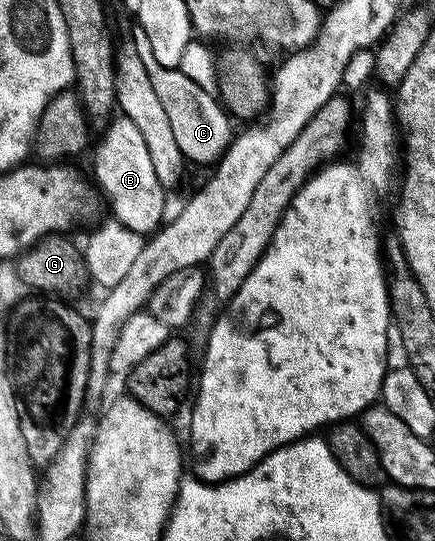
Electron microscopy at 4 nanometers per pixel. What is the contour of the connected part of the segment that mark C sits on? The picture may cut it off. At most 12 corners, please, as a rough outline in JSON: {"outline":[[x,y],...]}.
{"outline":[[144,28],[130,41],[183,157],[217,163],[231,117],[211,91],[157,63]]}

